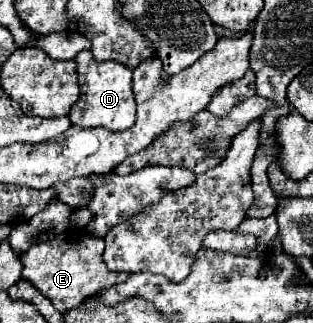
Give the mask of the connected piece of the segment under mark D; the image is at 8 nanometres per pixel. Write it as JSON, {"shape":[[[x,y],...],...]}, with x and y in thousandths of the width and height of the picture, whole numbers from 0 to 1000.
{"shape":[[[284,155],[240,173],[259,297],[220,347],[220,372],[259,396],[342,396],[393,409],[431,384],[431,303],[419,279],[419,211],[380,192],[304,192]]]}

